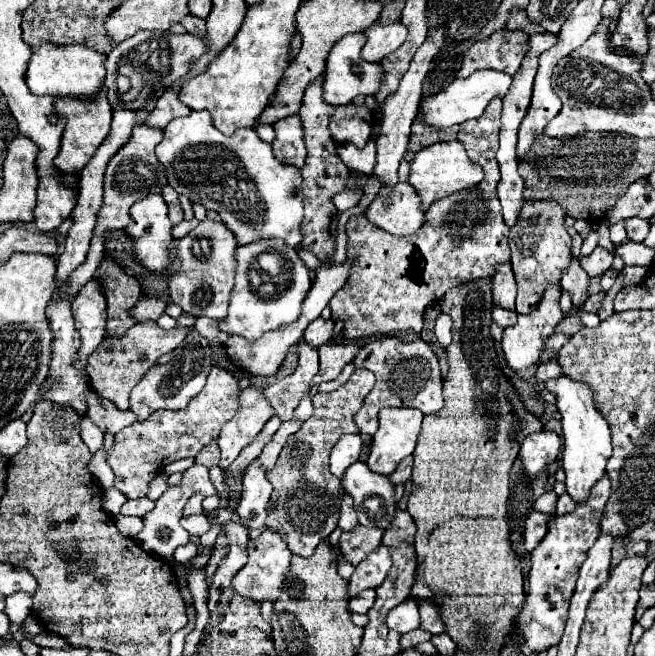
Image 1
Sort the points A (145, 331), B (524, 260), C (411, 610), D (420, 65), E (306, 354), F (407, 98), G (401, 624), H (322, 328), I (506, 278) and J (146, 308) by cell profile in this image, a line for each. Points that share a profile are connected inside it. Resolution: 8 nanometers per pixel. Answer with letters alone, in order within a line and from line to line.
A
B
C G
D F
E
H
I
J

